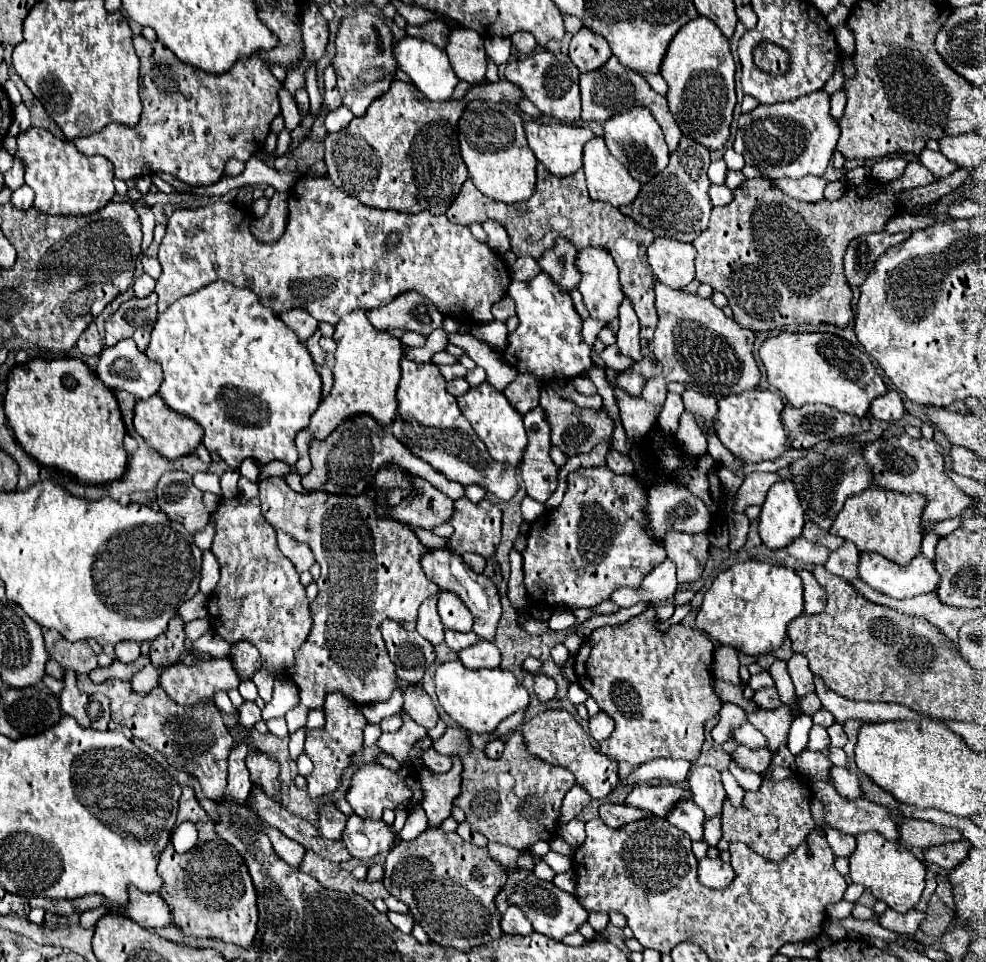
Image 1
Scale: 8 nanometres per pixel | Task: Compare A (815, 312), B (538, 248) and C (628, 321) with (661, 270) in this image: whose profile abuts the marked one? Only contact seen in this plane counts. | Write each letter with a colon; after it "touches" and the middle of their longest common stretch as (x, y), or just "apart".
A: touches (694, 259)
B: touches (648, 261)
C: apart

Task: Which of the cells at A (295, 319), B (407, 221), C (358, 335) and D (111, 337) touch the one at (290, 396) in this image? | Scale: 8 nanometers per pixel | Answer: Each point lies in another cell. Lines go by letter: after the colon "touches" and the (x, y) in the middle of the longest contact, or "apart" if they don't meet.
A: touches (290, 329)
B: touches (229, 283)
C: touches (299, 432)
D: touches (151, 331)

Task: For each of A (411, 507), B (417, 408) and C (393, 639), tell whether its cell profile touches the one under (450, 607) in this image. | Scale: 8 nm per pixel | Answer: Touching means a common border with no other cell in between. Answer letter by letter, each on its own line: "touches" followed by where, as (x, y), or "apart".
A: apart
B: apart
C: apart

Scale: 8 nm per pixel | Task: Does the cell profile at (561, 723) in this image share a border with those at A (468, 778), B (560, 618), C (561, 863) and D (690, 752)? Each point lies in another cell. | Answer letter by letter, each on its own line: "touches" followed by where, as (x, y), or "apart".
A: touches (542, 759)
B: apart
C: apart
D: touches (608, 756)

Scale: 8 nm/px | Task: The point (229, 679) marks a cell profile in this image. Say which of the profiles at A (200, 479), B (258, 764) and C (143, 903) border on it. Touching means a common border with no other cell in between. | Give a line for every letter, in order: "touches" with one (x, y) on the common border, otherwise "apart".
A: apart
B: apart
C: apart

